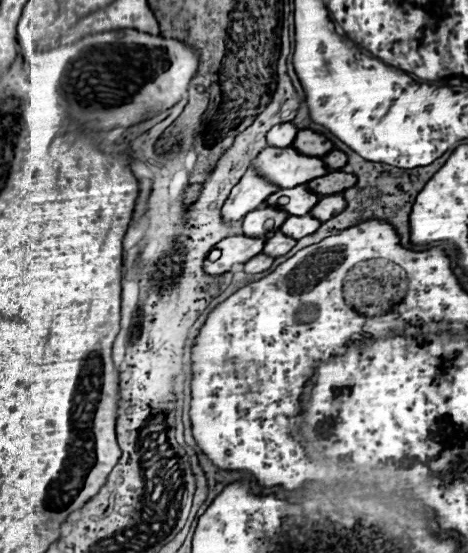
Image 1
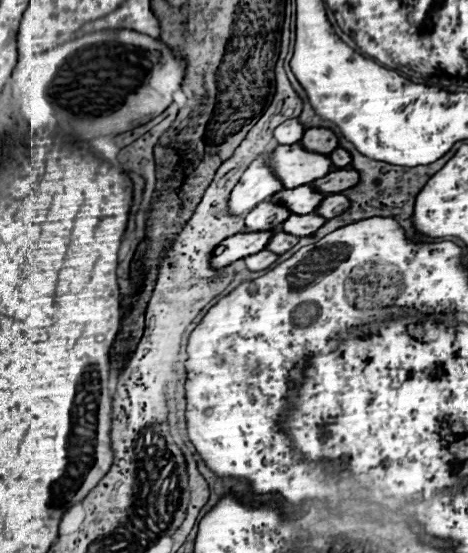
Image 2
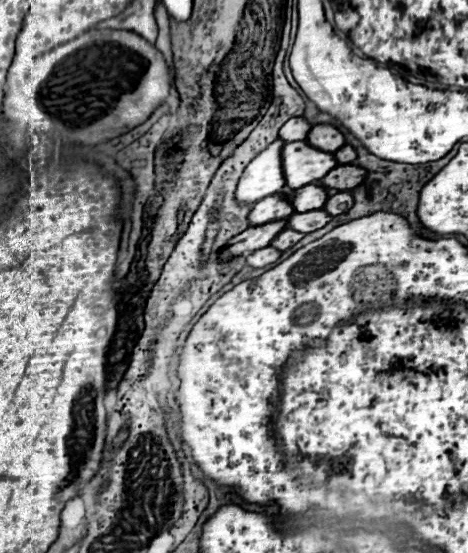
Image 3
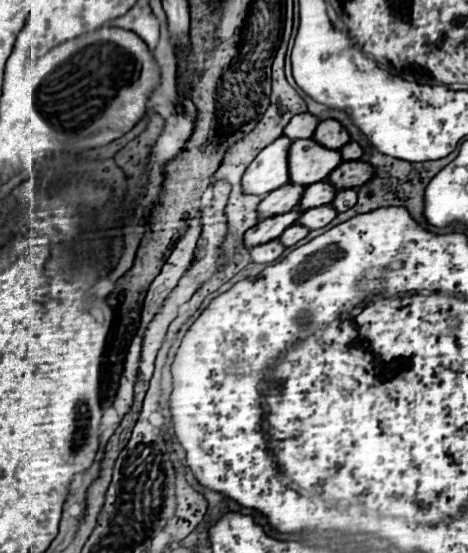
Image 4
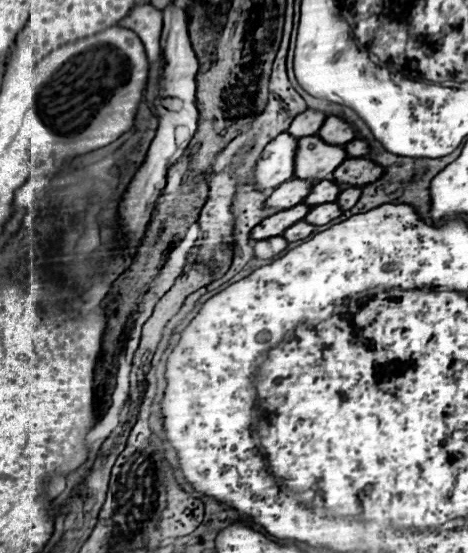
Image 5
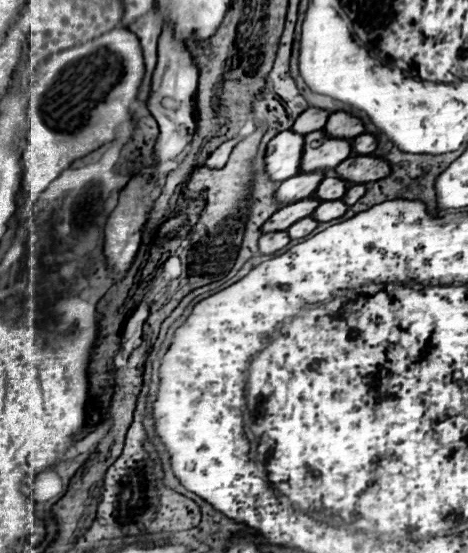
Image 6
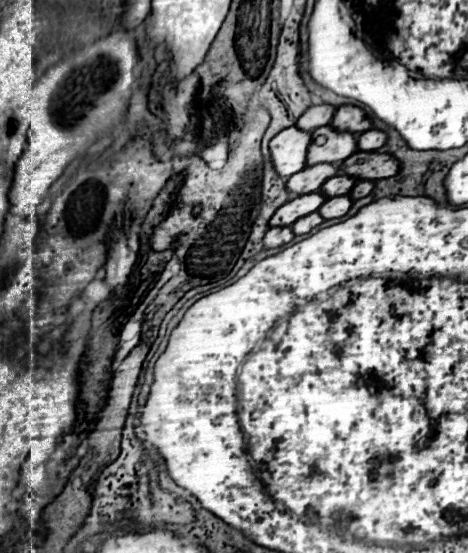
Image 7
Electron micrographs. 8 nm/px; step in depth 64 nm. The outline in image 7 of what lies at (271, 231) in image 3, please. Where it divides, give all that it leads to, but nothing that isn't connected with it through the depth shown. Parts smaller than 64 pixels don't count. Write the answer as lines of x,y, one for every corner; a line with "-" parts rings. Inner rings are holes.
308,194
308,196
298,196
296,200
290,200
290,202
286,202
284,206
280,206
280,210
270,218
270,222
268,222
268,226
270,228
274,228
274,226
290,226
290,224
294,224
298,218
302,218
302,216
308,216
308,214
312,214
312,212
316,212
322,204
324,204
324,200
326,200
326,196
322,196
322,194

